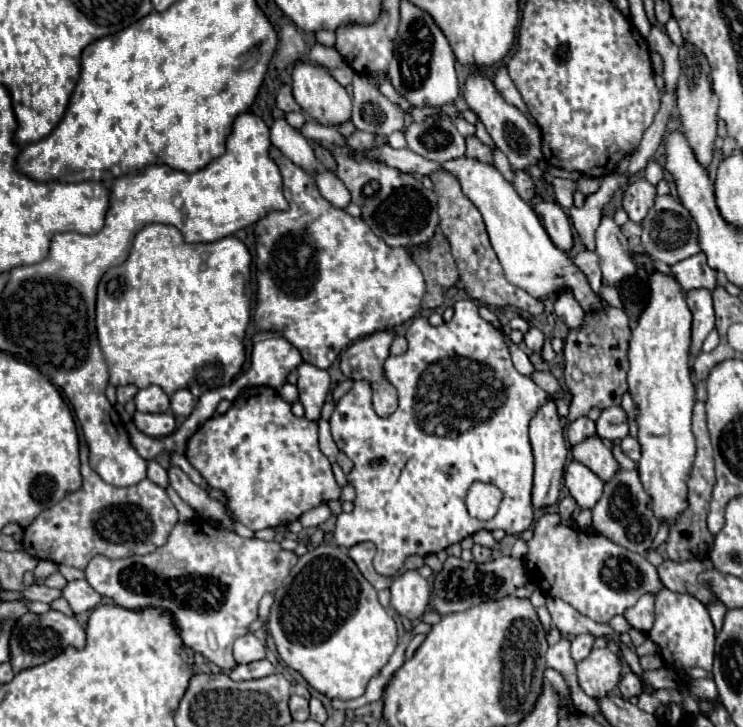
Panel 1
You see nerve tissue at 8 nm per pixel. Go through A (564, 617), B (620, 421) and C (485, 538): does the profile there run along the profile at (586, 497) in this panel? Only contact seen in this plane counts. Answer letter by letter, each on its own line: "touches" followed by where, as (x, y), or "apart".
A: apart
B: apart
C: apart

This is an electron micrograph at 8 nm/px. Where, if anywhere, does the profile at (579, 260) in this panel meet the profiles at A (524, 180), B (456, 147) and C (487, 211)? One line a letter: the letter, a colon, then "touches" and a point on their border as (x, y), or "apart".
A: apart
B: apart
C: touches (583, 275)

